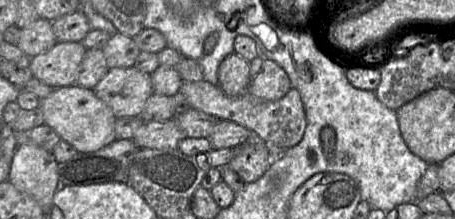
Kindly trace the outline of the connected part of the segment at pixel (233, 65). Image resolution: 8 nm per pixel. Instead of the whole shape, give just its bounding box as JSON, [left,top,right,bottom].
[218,52,251,96]

